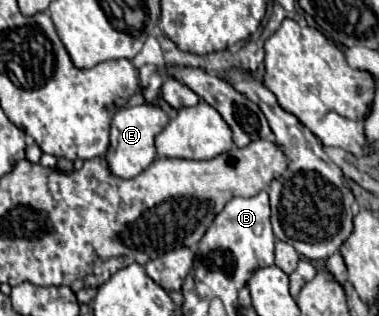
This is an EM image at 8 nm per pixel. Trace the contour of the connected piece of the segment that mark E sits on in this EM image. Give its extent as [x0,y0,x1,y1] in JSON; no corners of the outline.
[102,104,168,178]

